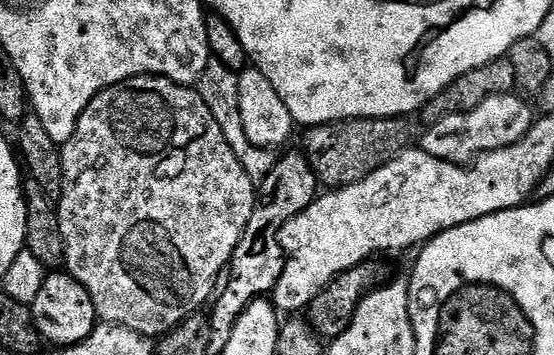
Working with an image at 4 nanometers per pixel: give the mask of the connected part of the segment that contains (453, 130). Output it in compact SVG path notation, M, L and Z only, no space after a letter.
M517 94L488 98L480 102L476 110L445 116L435 124L429 125L422 136L420 147L423 152L432 154L432 158L440 158L453 164L468 164L478 156L483 156L485 152L495 152L512 146L520 142L524 134L528 134L528 130L534 125L536 112L526 104L529 103Z

